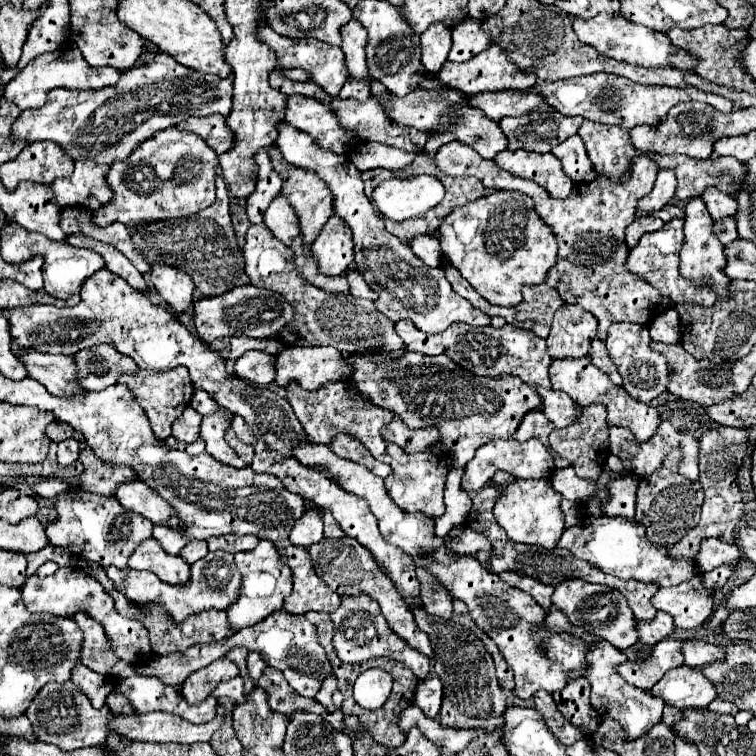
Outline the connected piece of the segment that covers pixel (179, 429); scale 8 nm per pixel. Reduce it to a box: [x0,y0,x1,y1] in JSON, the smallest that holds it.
[173,407,201,443]

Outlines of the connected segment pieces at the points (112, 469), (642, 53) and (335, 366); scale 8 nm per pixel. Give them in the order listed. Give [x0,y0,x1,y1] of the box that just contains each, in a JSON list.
[[77,449,137,497],[573,13,697,71],[275,347,355,391]]

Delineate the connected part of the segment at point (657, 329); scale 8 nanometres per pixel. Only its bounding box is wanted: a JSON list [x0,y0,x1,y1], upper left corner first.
[649,307,679,343]

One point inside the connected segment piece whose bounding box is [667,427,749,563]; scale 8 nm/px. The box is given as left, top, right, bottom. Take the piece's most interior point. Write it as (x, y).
(721, 451)

